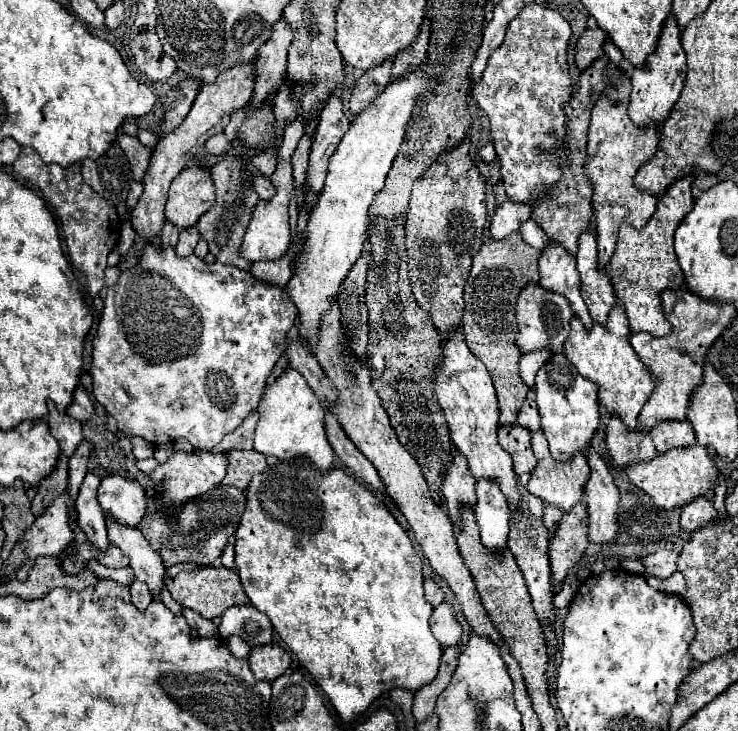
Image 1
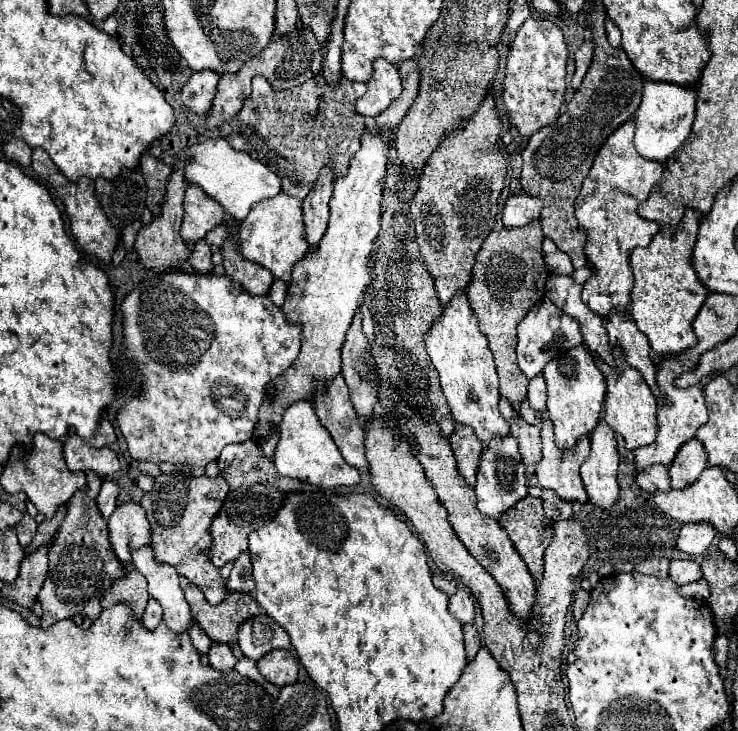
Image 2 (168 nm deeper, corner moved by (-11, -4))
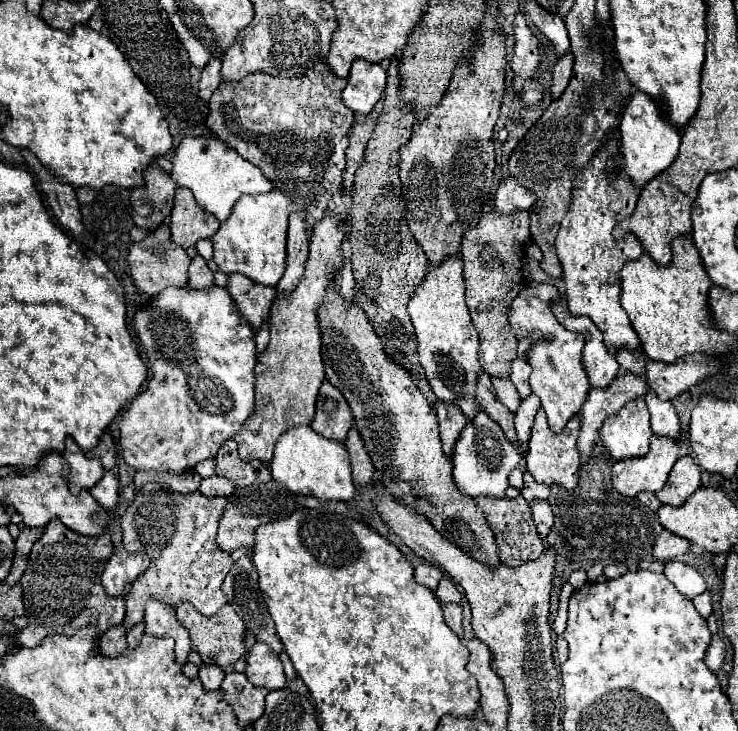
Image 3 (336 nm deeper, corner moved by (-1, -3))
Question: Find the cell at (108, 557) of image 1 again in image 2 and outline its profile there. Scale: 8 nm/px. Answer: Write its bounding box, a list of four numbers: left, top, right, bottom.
[38,473,128,629]

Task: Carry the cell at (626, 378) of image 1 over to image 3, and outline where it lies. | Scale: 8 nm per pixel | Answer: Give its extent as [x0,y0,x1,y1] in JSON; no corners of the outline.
[600,398,650,460]

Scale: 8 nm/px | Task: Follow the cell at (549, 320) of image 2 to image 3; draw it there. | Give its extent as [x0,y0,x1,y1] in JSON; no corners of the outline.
[510,356,530,398]

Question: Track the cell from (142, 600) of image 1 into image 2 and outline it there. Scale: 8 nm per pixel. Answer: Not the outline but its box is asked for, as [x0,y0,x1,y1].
[142,601,162,631]

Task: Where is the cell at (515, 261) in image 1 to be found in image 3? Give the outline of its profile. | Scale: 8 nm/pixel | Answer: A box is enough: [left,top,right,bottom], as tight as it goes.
[460,211,530,378]

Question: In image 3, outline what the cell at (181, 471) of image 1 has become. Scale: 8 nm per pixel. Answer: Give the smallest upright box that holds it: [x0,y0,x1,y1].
[122,482,234,628]

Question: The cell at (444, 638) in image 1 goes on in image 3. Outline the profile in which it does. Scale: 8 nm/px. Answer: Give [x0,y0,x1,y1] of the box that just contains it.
[436,576,462,604]

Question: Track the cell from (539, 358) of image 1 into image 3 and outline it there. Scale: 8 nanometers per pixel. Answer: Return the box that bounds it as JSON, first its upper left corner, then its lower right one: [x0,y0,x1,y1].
[514,394,540,448]

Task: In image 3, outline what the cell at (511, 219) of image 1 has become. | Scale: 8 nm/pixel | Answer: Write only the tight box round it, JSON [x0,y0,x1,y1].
[494,178,536,214]

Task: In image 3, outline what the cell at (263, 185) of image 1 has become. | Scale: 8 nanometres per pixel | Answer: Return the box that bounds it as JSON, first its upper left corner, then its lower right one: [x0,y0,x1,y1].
[170,136,272,222]

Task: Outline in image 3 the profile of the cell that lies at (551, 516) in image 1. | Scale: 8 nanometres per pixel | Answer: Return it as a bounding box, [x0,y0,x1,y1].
[522,472,550,504]

